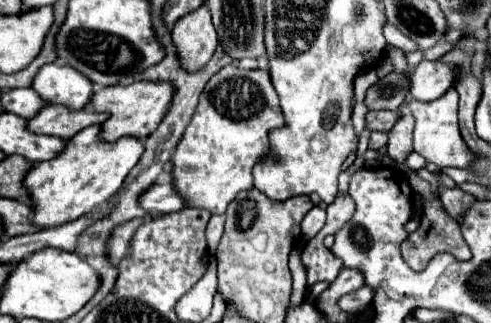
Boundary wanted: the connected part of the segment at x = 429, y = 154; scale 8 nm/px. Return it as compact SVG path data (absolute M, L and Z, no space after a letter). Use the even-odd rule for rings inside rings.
M449 88L441 98L433 102L417 102L411 100L407 106L415 116L415 130L413 130L413 142L415 152L419 152L427 162L437 164L439 168L453 166L453 168L471 168L475 162L473 152L469 152L469 146L463 142L463 136L459 132L459 120L457 120L457 90Z

